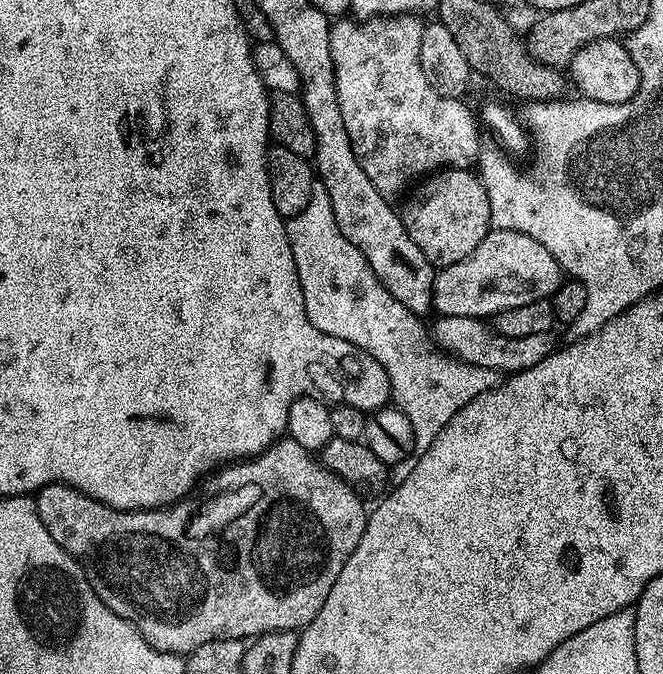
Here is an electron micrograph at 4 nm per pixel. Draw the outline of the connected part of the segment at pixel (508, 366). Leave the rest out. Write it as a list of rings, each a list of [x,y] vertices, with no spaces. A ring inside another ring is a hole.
[[[440,316],[436,325],[431,325],[430,336],[435,347],[441,352],[447,352],[456,359],[473,364],[486,366],[486,370],[494,370],[501,374],[511,374],[530,370],[538,366],[548,355],[556,351],[558,341],[552,332],[539,332],[525,336],[503,336],[497,332],[491,323],[481,317],[458,318],[457,316]]]

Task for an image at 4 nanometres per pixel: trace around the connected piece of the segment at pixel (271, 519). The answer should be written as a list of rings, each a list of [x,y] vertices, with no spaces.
[[[287,438],[277,440],[267,450],[251,459],[221,467],[215,474],[209,475],[203,484],[199,489],[200,496],[193,495],[187,502],[177,502],[169,504],[167,508],[149,508],[139,512],[120,512],[117,508],[90,499],[68,484],[47,484],[35,493],[34,499],[38,518],[42,518],[42,526],[50,530],[50,538],[54,538],[54,542],[58,542],[62,550],[69,552],[83,566],[84,576],[90,582],[94,594],[98,594],[98,598],[102,598],[102,602],[110,606],[114,614],[118,614],[123,620],[131,620],[142,634],[142,638],[146,638],[149,646],[159,652],[190,654],[198,650],[198,646],[206,646],[206,642],[247,641],[249,638],[264,636],[267,632],[296,632],[304,628],[314,618],[314,614],[322,610],[322,602],[326,602],[326,594],[330,594],[330,586],[338,582],[338,574],[342,574],[342,566],[346,566],[350,554],[354,554],[366,530],[368,512],[360,501],[363,500],[361,493],[354,491],[335,472],[324,467],[313,453],[307,452],[305,448],[298,446],[298,442]]]

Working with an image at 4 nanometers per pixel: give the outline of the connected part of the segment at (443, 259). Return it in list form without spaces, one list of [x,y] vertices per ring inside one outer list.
[[[446,168],[429,175],[416,190],[412,201],[402,208],[402,219],[410,238],[414,238],[418,250],[426,254],[433,266],[462,262],[492,228],[490,198],[486,198],[479,175],[467,168]]]

